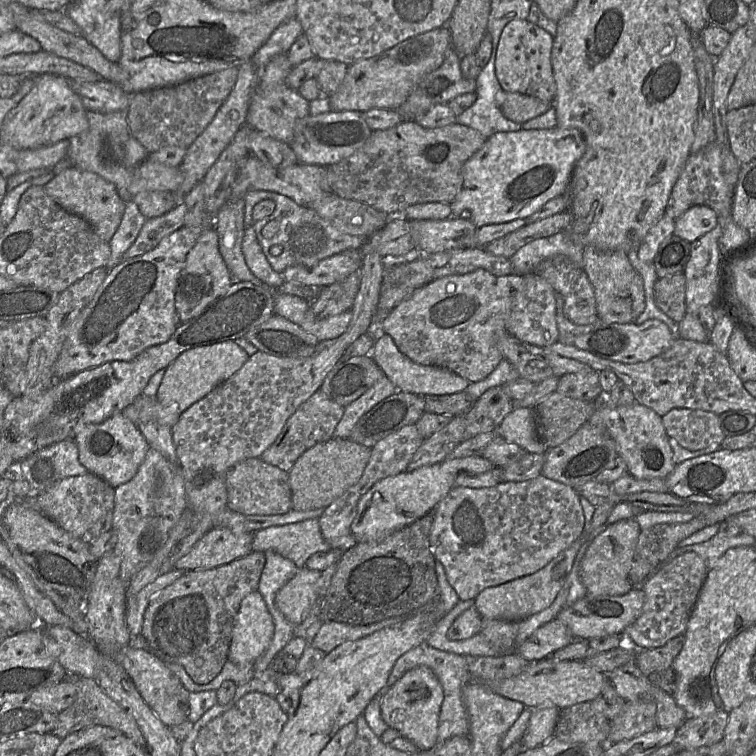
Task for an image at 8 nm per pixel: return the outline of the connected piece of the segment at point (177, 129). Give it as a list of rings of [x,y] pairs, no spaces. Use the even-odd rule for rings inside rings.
[[[229,67],[211,74],[168,87],[130,94],[126,111],[131,136],[153,153],[165,146],[188,148],[206,129],[218,109],[232,91],[238,75],[237,67]]]

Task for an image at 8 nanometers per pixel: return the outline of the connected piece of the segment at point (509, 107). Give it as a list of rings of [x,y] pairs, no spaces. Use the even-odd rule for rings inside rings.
[[[502,92],[502,100],[500,103],[502,114],[509,120],[524,123],[545,113],[553,102],[542,101],[536,97],[514,93]]]

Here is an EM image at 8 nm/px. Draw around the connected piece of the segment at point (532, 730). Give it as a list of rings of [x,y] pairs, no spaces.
[[[552,705],[532,709],[532,714],[522,738],[524,749],[541,746],[554,737],[560,709]]]

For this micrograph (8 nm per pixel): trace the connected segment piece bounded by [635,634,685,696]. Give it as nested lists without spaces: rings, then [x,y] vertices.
[[[682,634],[661,647],[636,650],[635,653],[635,664],[647,680],[673,696],[676,690],[676,674],[672,664],[684,641]]]

